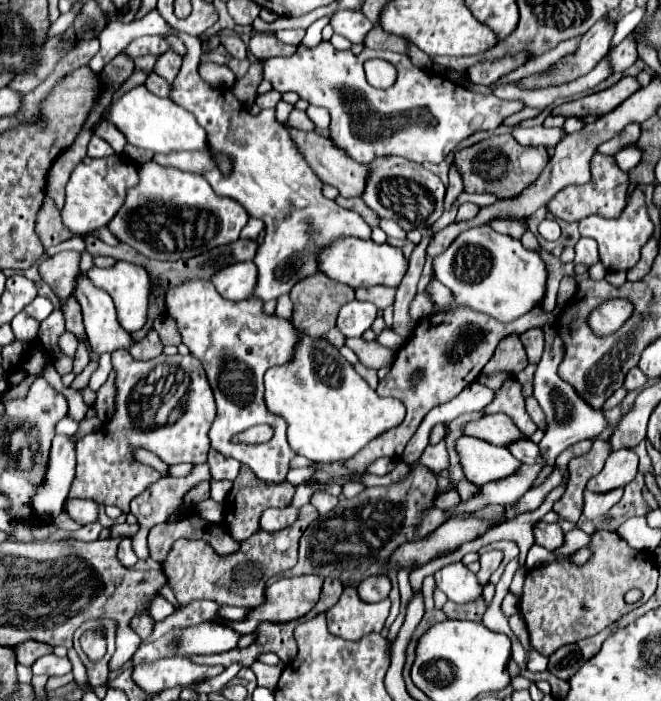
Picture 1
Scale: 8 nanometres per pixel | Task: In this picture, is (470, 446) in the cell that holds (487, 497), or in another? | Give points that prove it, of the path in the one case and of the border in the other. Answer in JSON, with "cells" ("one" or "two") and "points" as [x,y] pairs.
{"cells":"two","points":[[480,487],[494,481],[507,479],[519,473],[519,470],[523,468],[523,464]]}

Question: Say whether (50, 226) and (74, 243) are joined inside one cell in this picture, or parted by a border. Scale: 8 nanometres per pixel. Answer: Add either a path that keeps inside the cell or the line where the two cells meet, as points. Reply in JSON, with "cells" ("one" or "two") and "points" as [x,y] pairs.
{"cells":"two","points":[[45,250],[58,245],[62,241],[66,241],[66,239],[70,239],[74,235]]}

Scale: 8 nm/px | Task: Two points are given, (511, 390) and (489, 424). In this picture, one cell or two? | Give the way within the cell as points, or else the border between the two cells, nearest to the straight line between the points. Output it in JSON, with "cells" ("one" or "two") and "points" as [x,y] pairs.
{"cells":"two","points":[[482,415],[496,413],[506,414],[520,428],[520,431],[522,431],[522,433],[527,434],[528,437]]}

